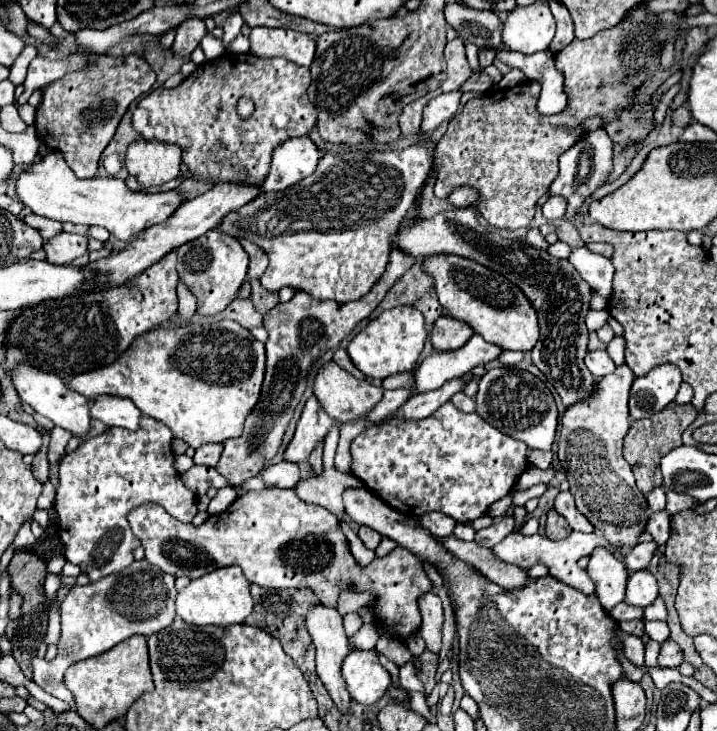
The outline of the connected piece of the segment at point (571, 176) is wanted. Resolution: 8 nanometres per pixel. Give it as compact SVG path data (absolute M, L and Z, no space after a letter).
M595 129L595 131L587 131L583 133L583 137L571 147L567 149L561 157L559 157L559 175L557 179L551 183L549 193L551 195L561 195L567 199L569 207L567 207L567 215L565 219L571 219L571 215L575 215L575 211L579 211L581 203L597 189L605 183L609 171L613 167L613 143L609 139L609 135L603 129Z

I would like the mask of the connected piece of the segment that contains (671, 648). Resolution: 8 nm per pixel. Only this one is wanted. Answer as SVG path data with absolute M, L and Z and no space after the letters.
M671 639L665 641L661 645L661 653L659 653L659 667L679 667L683 663L683 653L679 649L679 645Z

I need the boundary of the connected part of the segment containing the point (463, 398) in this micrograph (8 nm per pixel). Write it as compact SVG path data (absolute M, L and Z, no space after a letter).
M457 393L455 397L451 397L451 403L463 413L475 413L475 401L465 393Z

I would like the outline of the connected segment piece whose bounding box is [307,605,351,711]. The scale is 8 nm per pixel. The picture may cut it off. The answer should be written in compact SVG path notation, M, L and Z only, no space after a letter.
M311 605L309 611L307 611L307 631L313 639L315 649L317 649L317 675L323 681L323 685L327 687L327 691L329 691L331 699L335 701L335 705L341 711L347 711L351 697L347 697L347 689L343 685L341 663L349 653L349 641L347 641L347 635L343 631L343 619L341 619L339 611L331 609L331 607L325 607L325 605Z

